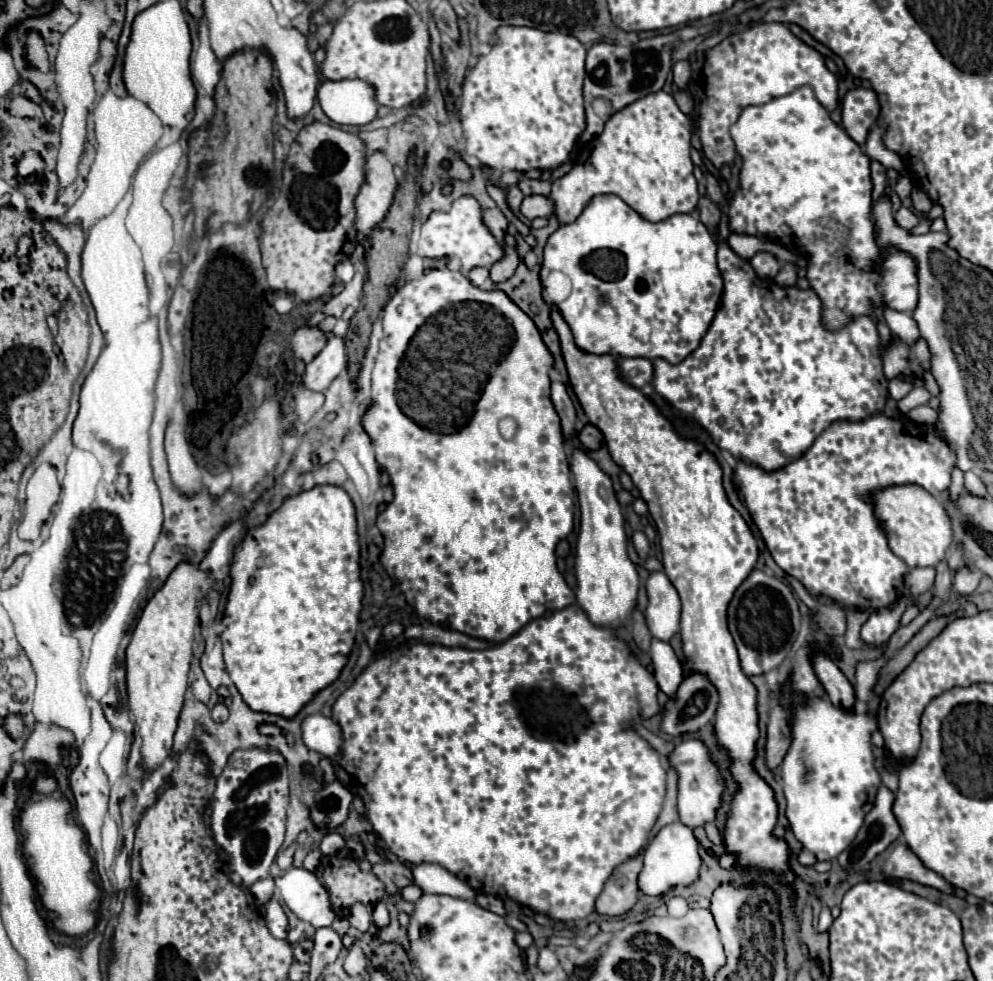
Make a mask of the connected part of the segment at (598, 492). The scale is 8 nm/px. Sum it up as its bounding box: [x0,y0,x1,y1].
[551,382,639,626]

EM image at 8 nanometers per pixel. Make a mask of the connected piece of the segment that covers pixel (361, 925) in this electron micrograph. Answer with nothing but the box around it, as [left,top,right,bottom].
[349,904,373,934]

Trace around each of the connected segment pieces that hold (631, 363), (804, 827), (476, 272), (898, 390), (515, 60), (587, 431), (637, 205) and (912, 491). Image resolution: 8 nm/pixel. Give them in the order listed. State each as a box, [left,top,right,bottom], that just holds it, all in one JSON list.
[[619,358,653,388],[771,670,881,862],[467,268,493,290],[889,378,913,400],[459,26,586,172],[579,424,603,450],[551,90,699,224],[873,484,953,568]]

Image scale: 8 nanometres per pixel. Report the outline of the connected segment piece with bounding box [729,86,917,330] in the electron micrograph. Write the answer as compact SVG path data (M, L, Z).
M809 86L797 88L763 106L747 106L731 126L731 138L743 158L743 168L739 192L729 208L729 228L733 232L773 240L809 258L807 280L823 300L823 322L827 328L835 330L855 316L871 314L871 300L877 304L885 302L889 308L901 312L913 312L917 304L915 262L903 252L893 252L883 266L875 264L877 246L873 242L871 222L869 156L841 126L831 122L829 112L817 102Z

